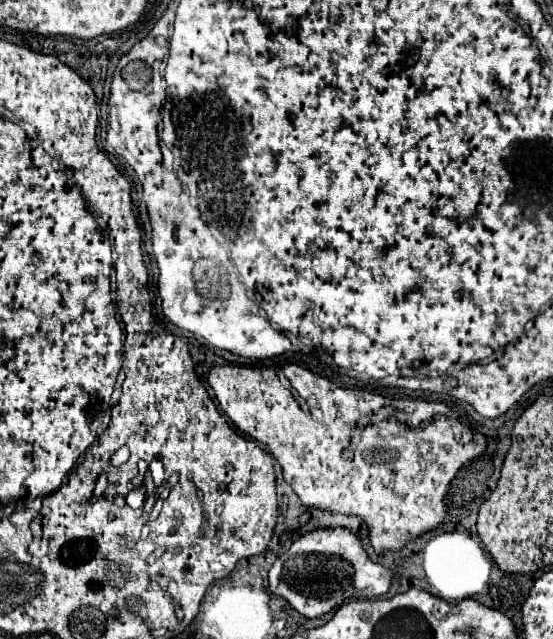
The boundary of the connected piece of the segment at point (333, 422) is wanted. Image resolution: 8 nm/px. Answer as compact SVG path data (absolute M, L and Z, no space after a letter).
M286 364L286 366L274 366L274 368L262 368L252 366L212 366L208 370L208 384L212 386L222 410L226 416L248 436L252 436L256 442L262 442L268 446L270 454L278 460L278 464L284 470L284 480L292 486L292 490L298 494L304 506L314 506L320 510L328 510L334 514L346 514L346 516L356 516L368 530L368 540L372 550L382 556L384 552L400 552L406 548L406 544L418 540L420 536L436 530L444 518L448 516L448 506L446 506L446 496L450 492L450 482L456 478L458 470L484 454L486 450L486 438L482 434L474 434L466 424L462 424L458 418L444 418L444 404L436 402L424 402L419 398L399 398L382 400L382 396L372 394L368 390L348 390L332 384L330 380L312 374L310 370L298 366L298 364Z

